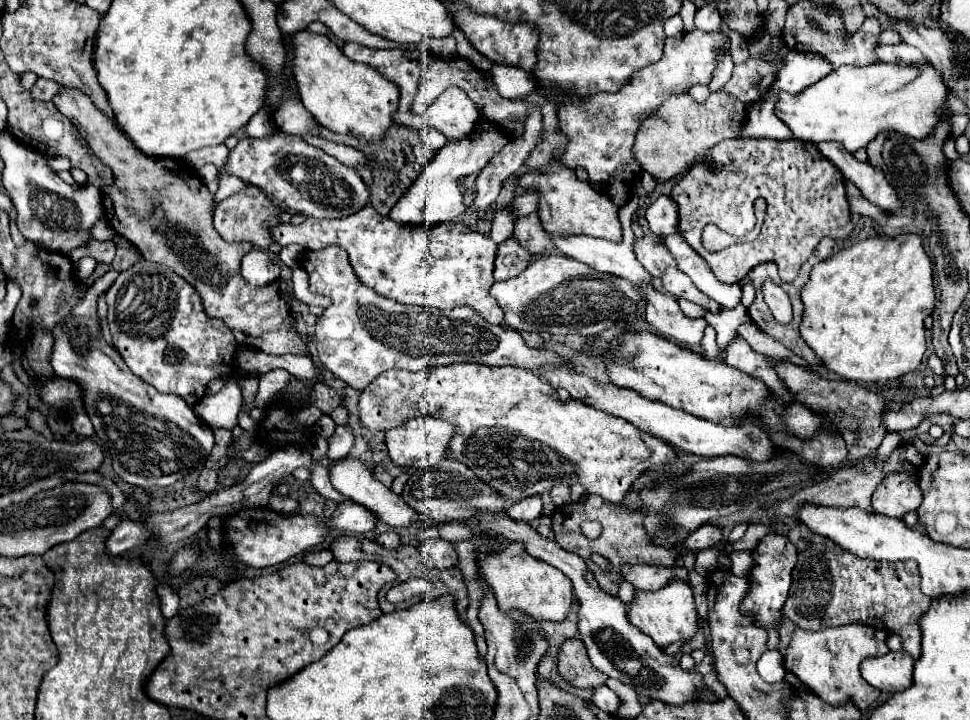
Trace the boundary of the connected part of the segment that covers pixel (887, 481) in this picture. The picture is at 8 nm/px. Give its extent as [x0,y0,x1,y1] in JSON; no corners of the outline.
[873,473,923,519]

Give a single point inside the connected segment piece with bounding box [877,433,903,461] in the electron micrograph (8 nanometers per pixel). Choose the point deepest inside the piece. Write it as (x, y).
(892, 440)

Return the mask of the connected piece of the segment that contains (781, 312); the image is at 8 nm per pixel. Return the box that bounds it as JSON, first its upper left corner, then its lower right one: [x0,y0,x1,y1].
[761,279,793,325]

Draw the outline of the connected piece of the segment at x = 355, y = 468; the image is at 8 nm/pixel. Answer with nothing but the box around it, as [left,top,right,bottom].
[327,457,415,527]

